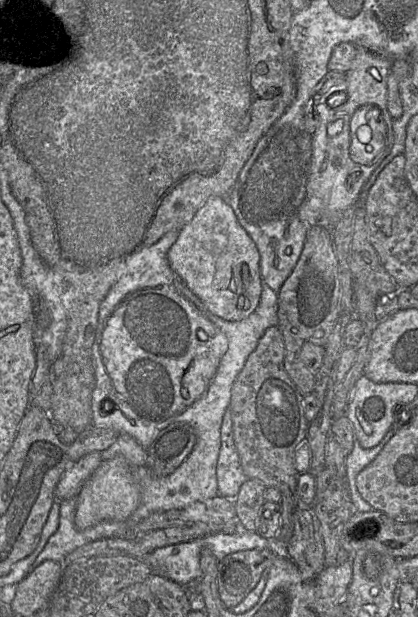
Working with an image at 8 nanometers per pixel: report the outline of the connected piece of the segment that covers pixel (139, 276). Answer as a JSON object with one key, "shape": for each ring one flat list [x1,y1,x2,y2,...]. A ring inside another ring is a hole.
{"shape":[[172,230,167,232,158,242,151,246,140,246,135,249,132,253,124,256,126,267,130,267,128,272,123,275,111,288,104,300,100,305,99,316,98,316,98,326,96,330,95,341,92,347,93,361,95,367,95,377,96,385,93,391,92,397,92,411,93,411,93,425,101,429,111,429,120,434,128,434,132,436,138,444,148,451,150,445,158,436,158,434,165,429,167,426,174,422,184,422,191,425,196,433,197,441,196,444,186,458,186,460,170,475,166,477,156,477,153,475,151,470,147,466,133,467,133,475,135,481,139,487,141,499,138,508,133,512,130,518,126,521,116,522,116,521,103,521,85,530,78,530,75,525,75,514,77,508,77,497,72,497,60,502,60,515,59,515,59,526,54,534,48,539,44,549,37,556,35,561,31,566,31,570,46,560,53,560,58,563,64,564,64,561,68,554,74,551,76,548,83,546,87,543,94,541,106,539,106,538,116,538,125,536,126,533,138,524,141,520,147,518,152,513,158,511,167,511,173,509,182,509,194,502,203,502,211,499,218,495,218,483,217,483,217,464,220,454,221,447,221,425,225,411,230,406,231,392,233,384,242,371,248,356,256,349,260,338,263,336,265,331,275,325,279,325,278,318,278,293,273,291,264,281,262,287,261,298,258,307,255,311,248,317,241,321,228,321,224,320,218,316,212,314,203,304,203,302,187,287,185,282,181,277,172,269,168,261,168,251,175,243,179,236,179,230],[107,398,108,403,103,410,103,399]]}

